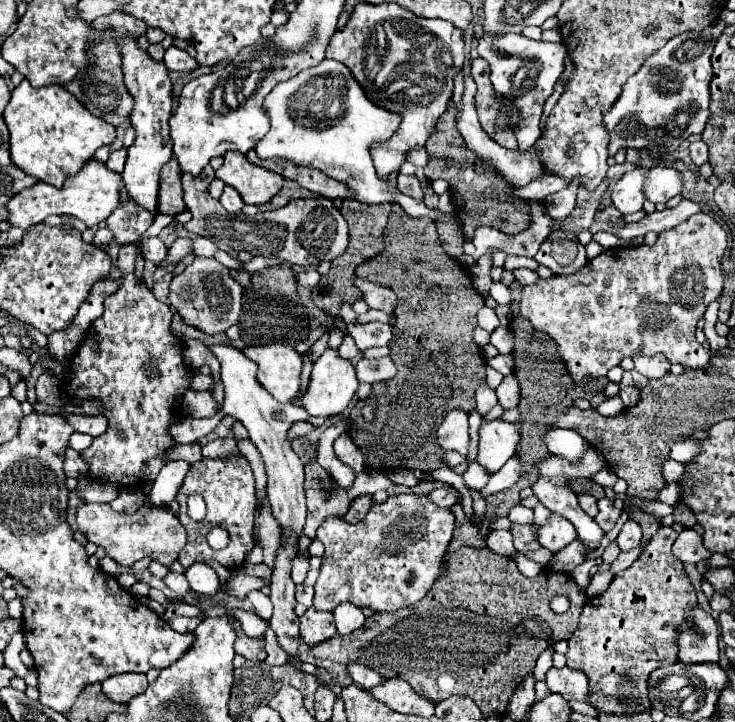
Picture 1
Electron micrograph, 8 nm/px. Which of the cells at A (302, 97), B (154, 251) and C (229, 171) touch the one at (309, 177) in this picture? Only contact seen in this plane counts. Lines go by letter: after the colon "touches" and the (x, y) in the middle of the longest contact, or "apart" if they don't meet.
A: touches (306, 166)
B: apart
C: touches (264, 167)

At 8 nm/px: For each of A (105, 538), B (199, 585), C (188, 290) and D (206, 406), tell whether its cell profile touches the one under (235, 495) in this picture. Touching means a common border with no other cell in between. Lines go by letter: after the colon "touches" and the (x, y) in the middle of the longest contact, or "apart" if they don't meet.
A: touches (186, 535)
B: touches (196, 561)
C: apart
D: apart

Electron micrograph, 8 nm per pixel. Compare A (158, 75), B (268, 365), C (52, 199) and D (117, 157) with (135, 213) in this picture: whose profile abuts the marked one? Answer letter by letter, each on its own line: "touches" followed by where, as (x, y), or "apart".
A: touches (142, 207)
B: apart
C: touches (112, 211)
D: apart

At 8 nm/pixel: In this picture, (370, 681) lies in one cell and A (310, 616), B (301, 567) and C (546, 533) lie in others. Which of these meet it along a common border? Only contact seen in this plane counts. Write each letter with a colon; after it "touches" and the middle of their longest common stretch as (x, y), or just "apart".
A: apart
B: apart
C: apart

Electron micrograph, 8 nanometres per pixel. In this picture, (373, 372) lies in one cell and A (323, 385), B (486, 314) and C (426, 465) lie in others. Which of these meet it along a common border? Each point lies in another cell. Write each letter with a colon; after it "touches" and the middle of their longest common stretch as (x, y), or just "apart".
A: touches (356, 374)
B: apart
C: touches (393, 376)

